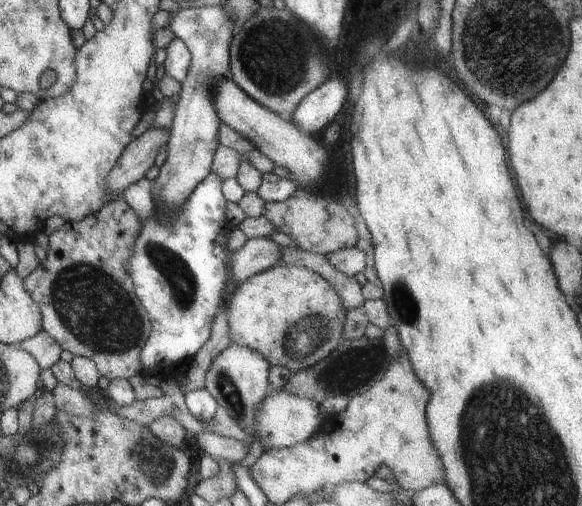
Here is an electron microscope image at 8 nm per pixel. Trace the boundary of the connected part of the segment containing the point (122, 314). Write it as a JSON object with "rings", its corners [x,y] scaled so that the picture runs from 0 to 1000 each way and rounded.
{"rings":[[[208,391],[180,403],[170,419],[149,423],[136,439],[112,437],[101,455],[84,462],[79,510],[40,551],[40,573],[67,605],[70,648],[81,656],[107,692],[156,711],[180,747],[218,749],[242,739],[239,696],[256,664],[256,628],[232,585],[229,557],[215,534],[215,510],[229,502],[229,474],[242,437],[225,409]]]}

